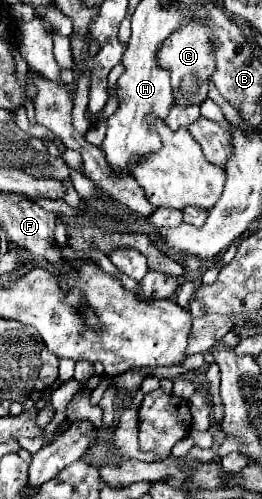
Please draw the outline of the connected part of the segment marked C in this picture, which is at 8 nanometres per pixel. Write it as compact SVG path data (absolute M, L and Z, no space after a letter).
M191 20L189 24L183 24L179 30L175 30L159 50L159 64L171 72L171 86L175 102L179 104L201 104L207 98L207 86L211 80L211 74L215 70L215 56L211 54L211 38L213 28L203 24L203 20Z

